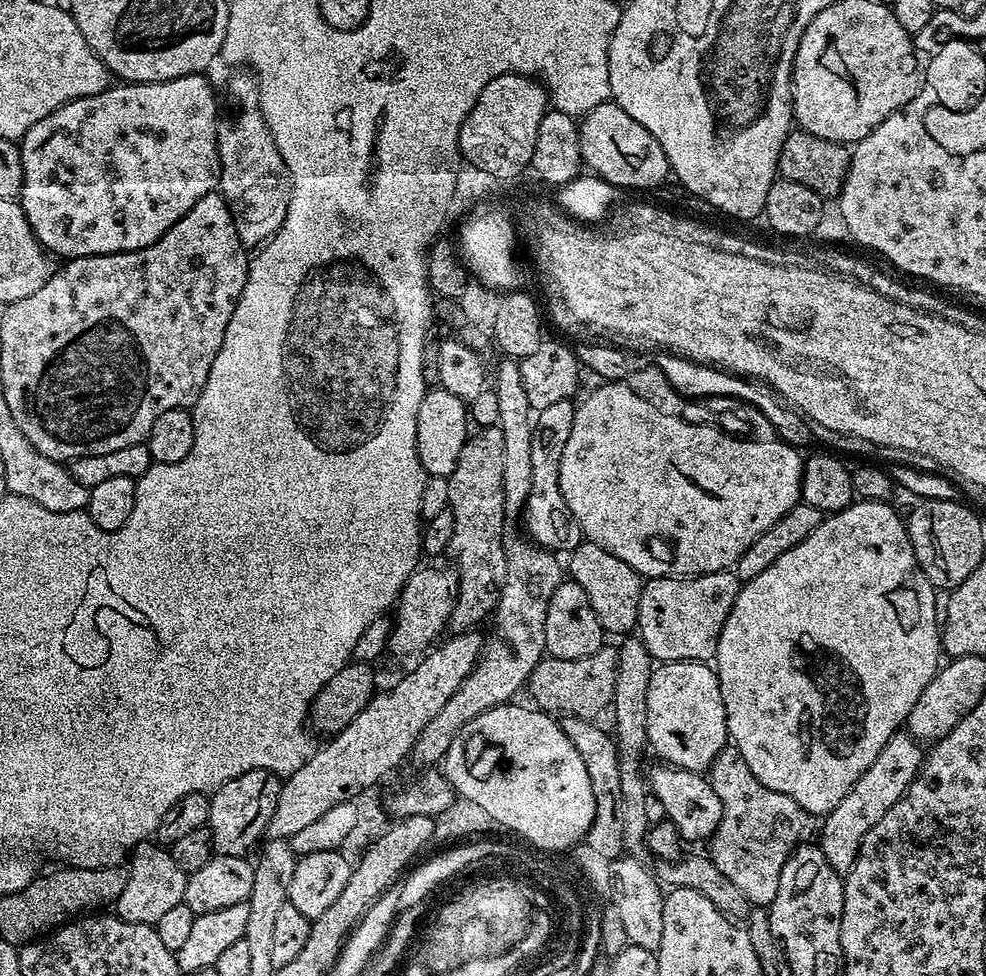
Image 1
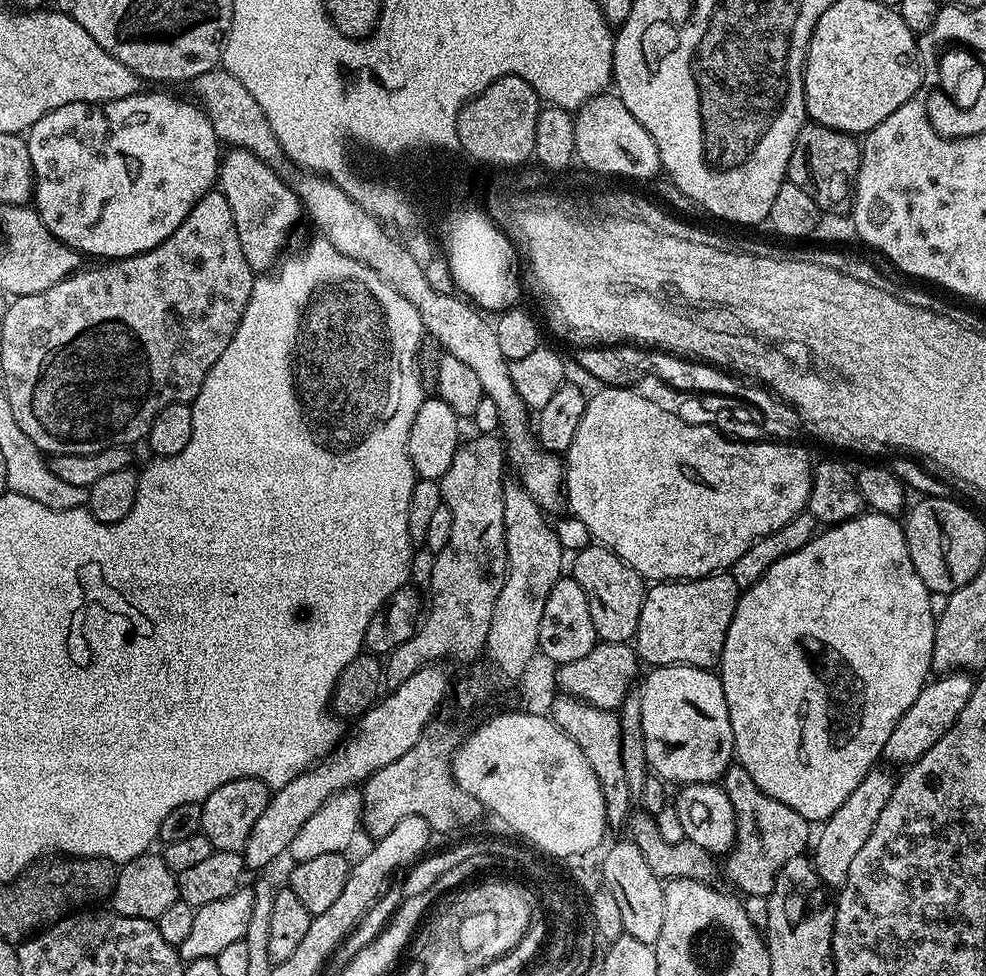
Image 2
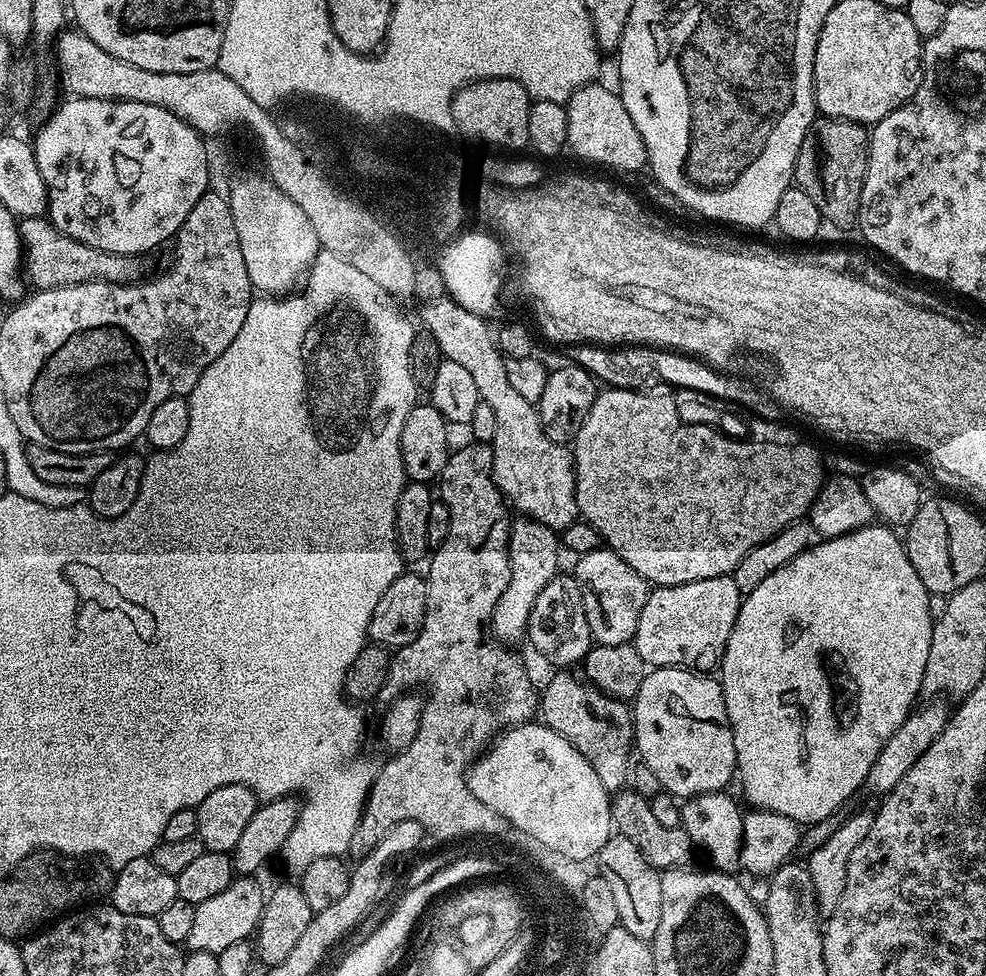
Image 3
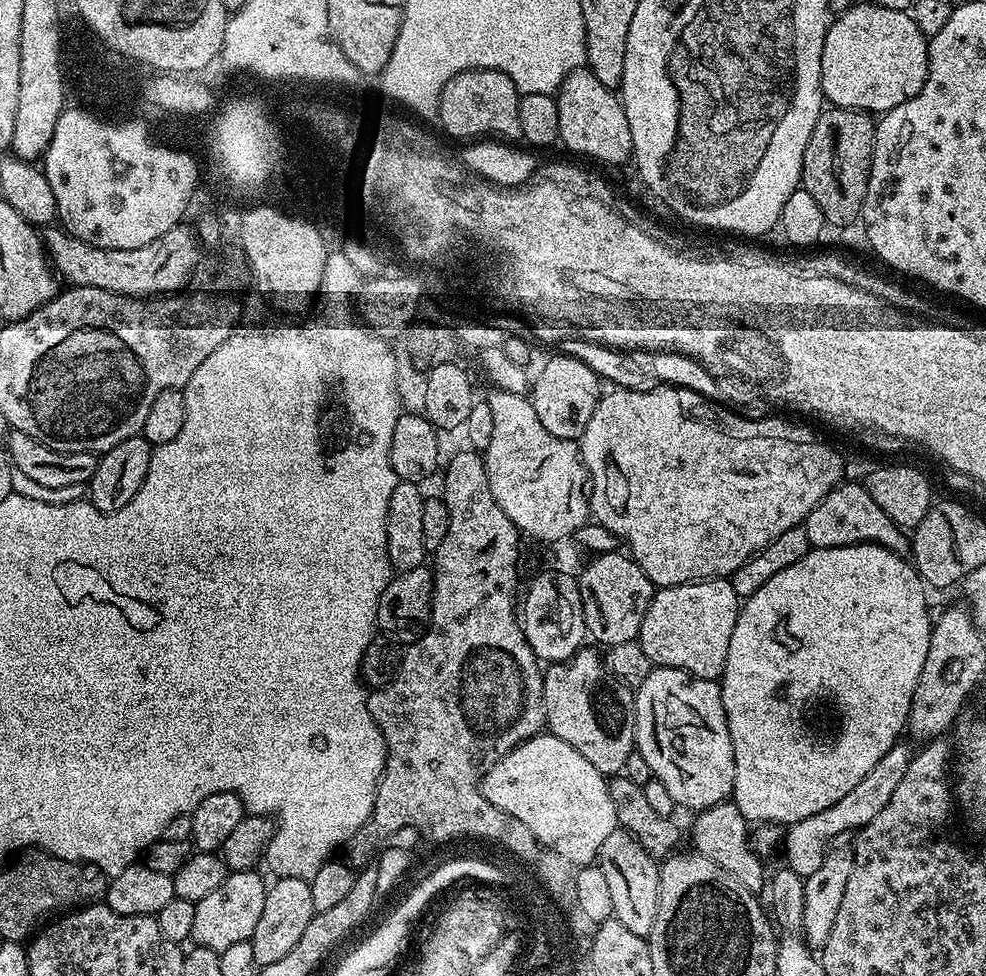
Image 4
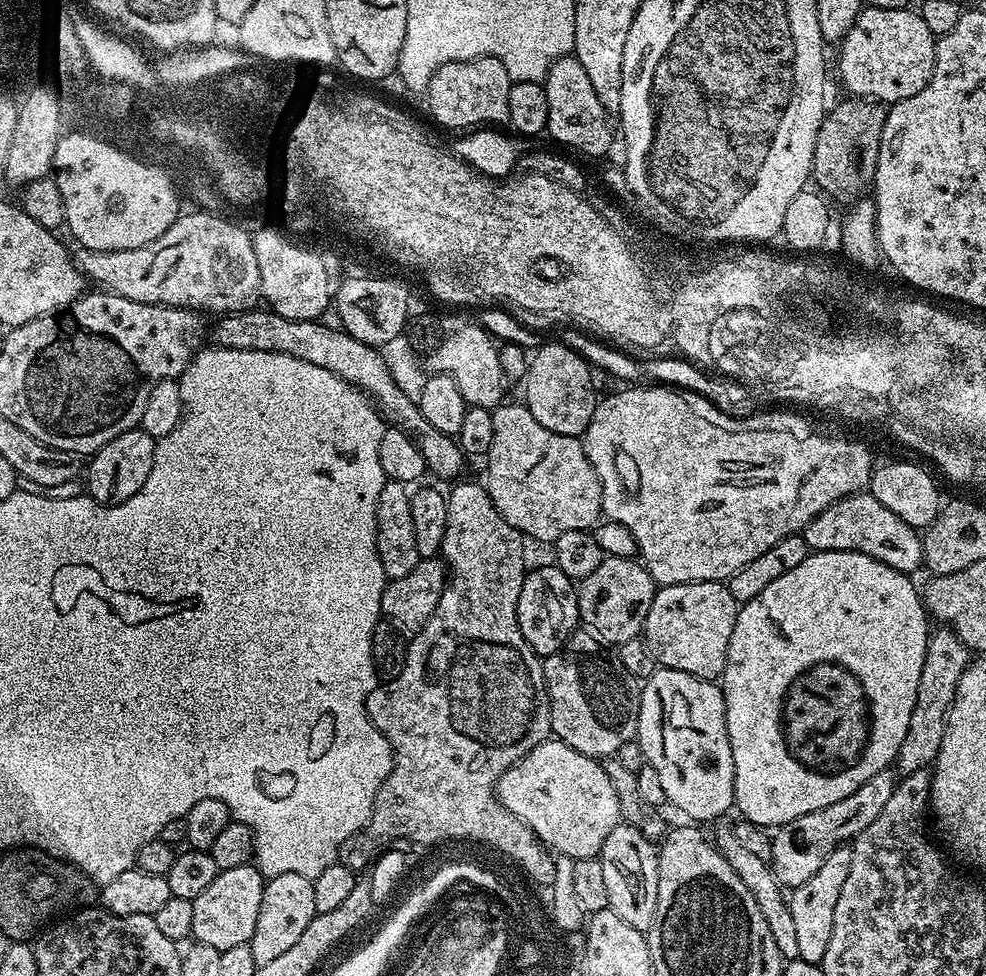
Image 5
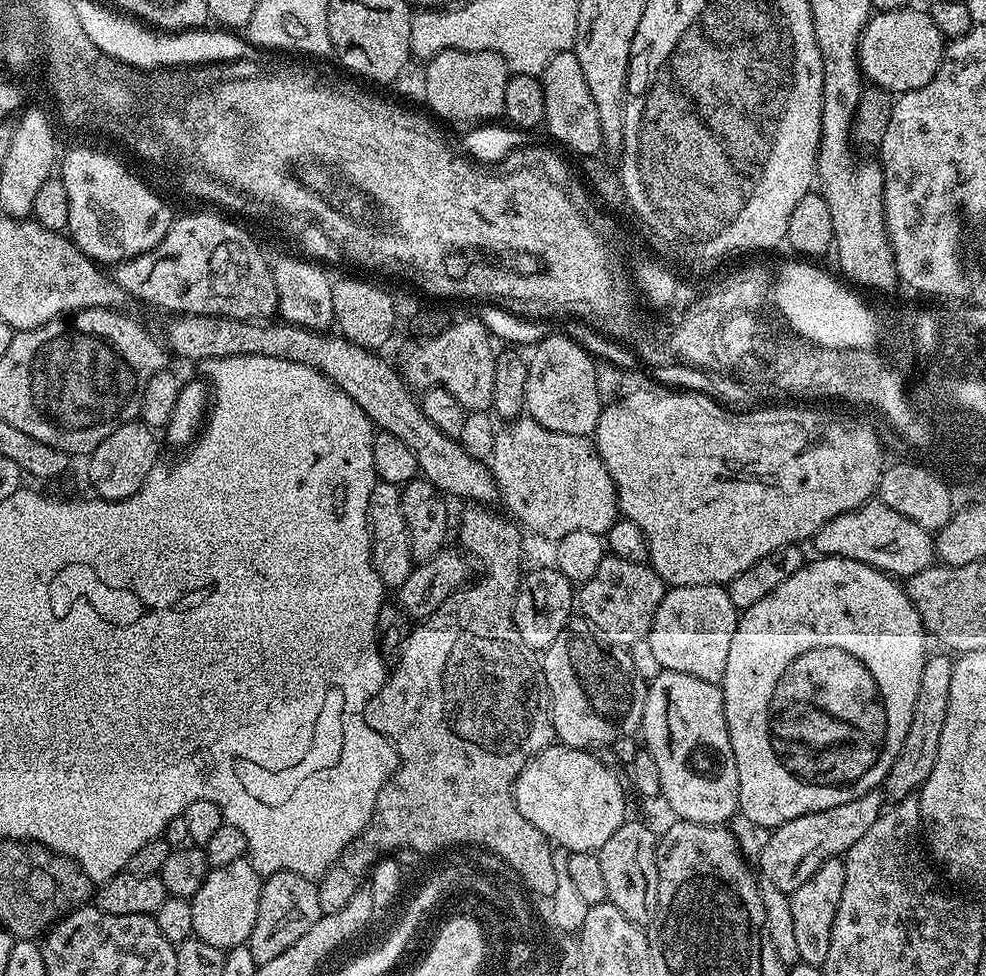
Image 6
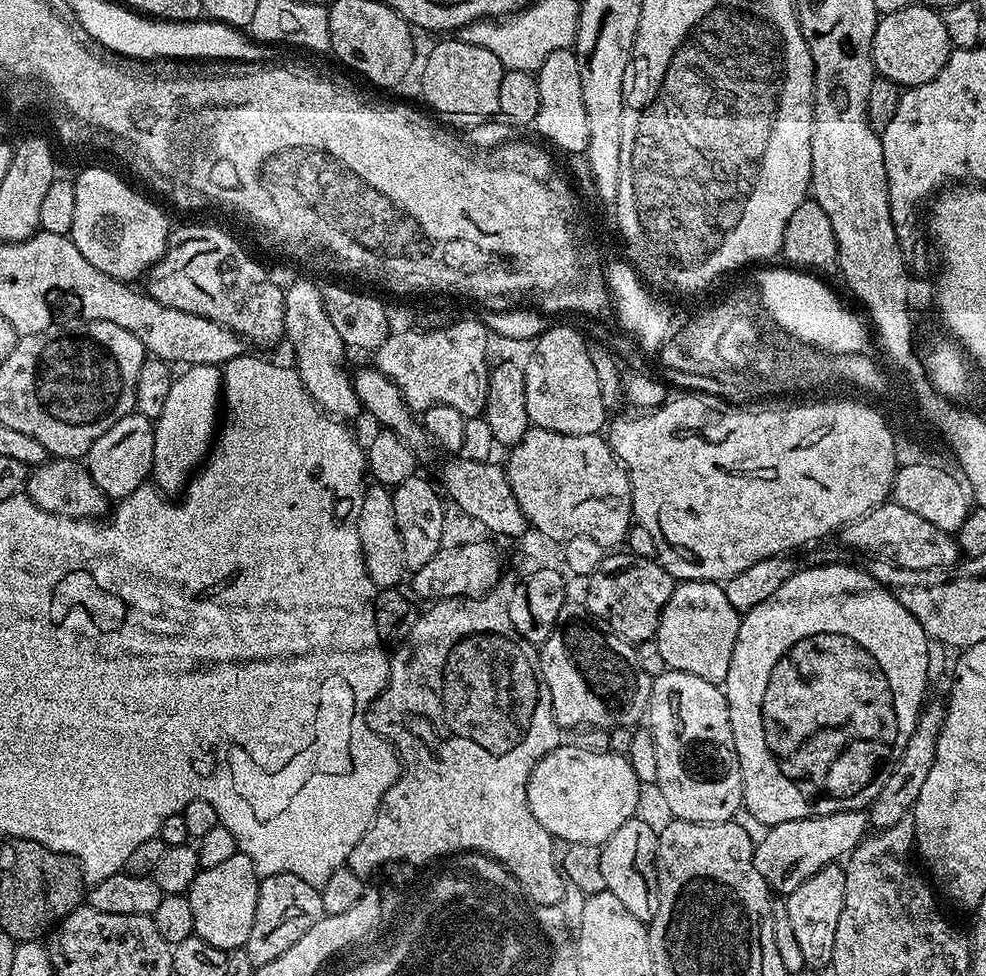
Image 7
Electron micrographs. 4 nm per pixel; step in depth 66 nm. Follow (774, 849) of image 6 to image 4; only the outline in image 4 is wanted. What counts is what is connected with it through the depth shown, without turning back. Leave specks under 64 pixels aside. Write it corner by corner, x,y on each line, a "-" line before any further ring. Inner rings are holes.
897,742
893,748
886,750
885,756
878,758
874,770
870,770
870,774
866,774
866,778
862,778
862,782
858,782
858,786
854,786
854,790
850,790
846,798
838,798
834,806
826,806
826,810
818,810
818,814
810,814
810,818
802,818
802,822
787,825
782,845
783,863
794,870
794,874
803,877
814,874
814,870
822,866
822,858
833,844
865,828
870,818
874,818
874,814
878,814
878,810
882,810
882,806
890,802
890,797
905,776
906,766
910,766
914,755
914,748
911,748
913,745
904,743

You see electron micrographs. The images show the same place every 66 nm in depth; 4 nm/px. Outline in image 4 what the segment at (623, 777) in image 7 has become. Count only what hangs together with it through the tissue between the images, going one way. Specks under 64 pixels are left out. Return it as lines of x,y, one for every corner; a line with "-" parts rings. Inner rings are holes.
541,734
522,742
510,754
501,758
480,782
480,789
486,799
498,810
518,818
522,826
526,826
534,834
534,838
541,845
544,844
552,852
561,856
561,861
574,864
572,866
591,865
599,857
602,842
610,838
612,832
617,831
616,807
610,802
608,780
574,746
566,746
562,738
551,734

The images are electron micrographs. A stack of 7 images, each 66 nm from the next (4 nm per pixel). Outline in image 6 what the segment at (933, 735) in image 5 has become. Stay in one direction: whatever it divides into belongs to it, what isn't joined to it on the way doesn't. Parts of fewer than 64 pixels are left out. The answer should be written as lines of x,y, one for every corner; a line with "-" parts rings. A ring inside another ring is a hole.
929,655
924,661
922,682
918,682
918,698
914,702
914,714
910,714
910,730
906,730
902,750
898,750
898,758
894,758
894,766
890,766
890,774
882,785
883,791
893,801
913,795
924,785
926,778
930,778
930,770
934,770
934,761
938,758
938,741
942,738
942,722
946,722
946,706
950,702
953,657
943,655

